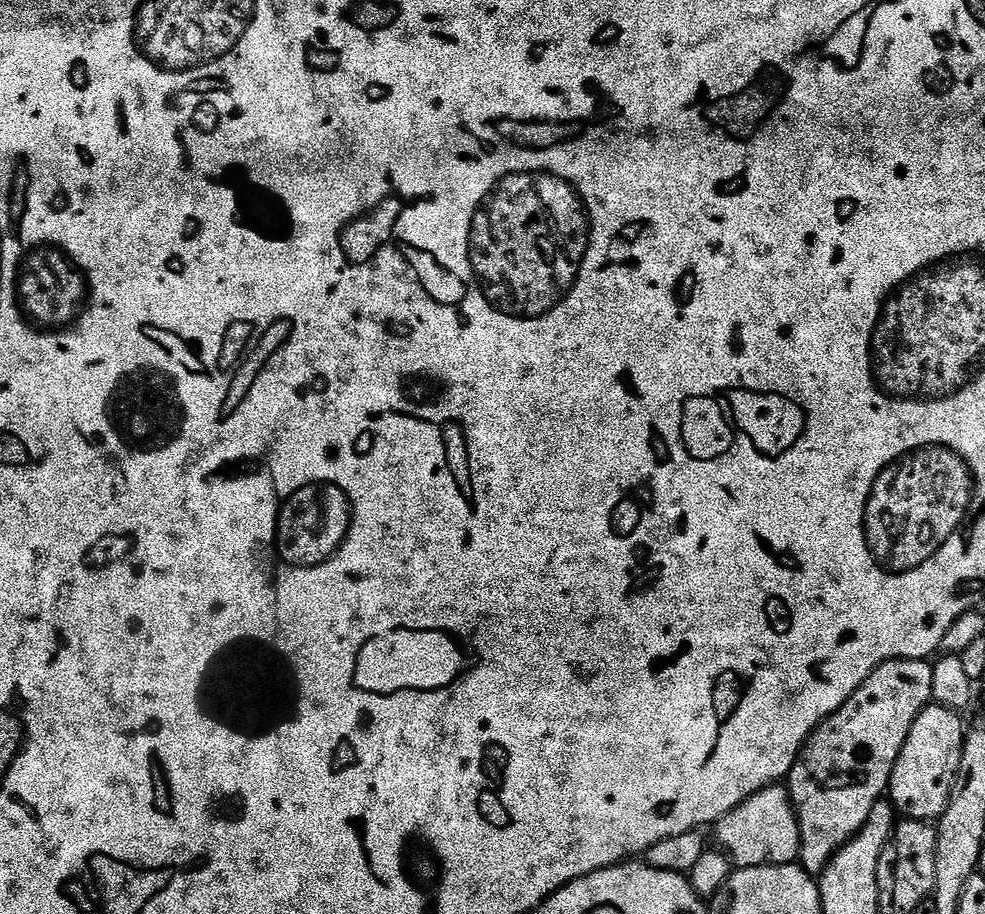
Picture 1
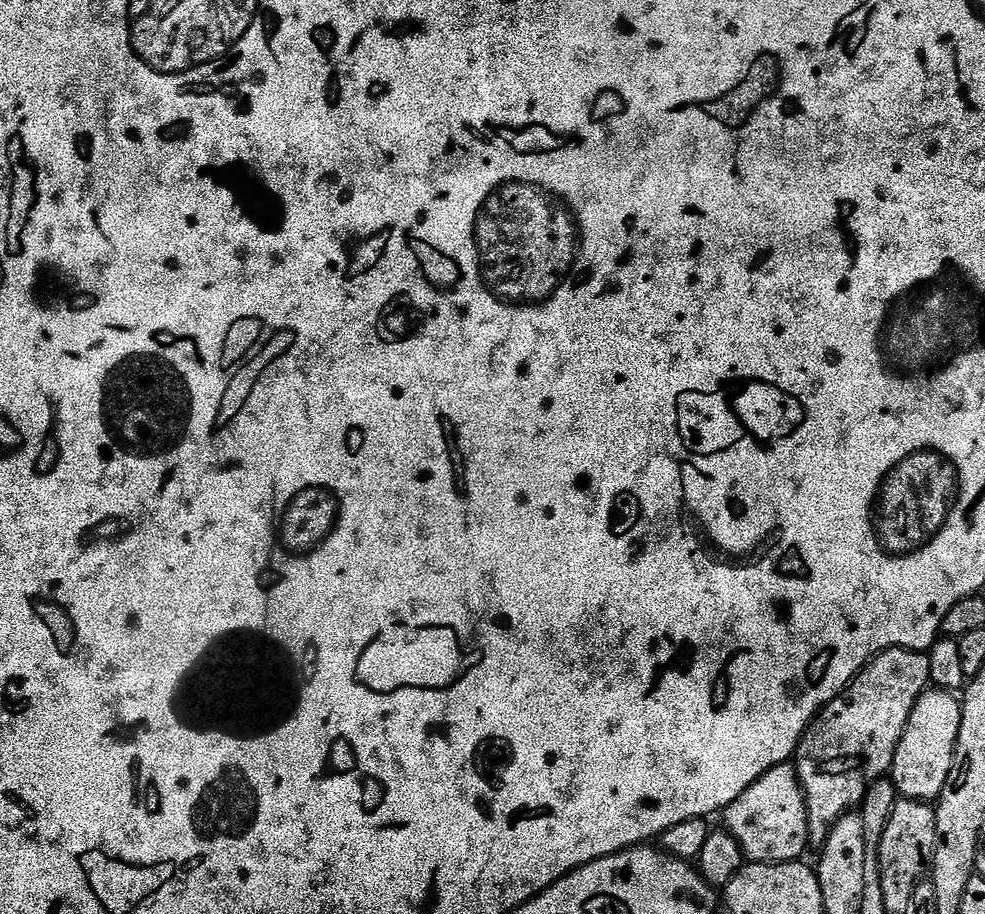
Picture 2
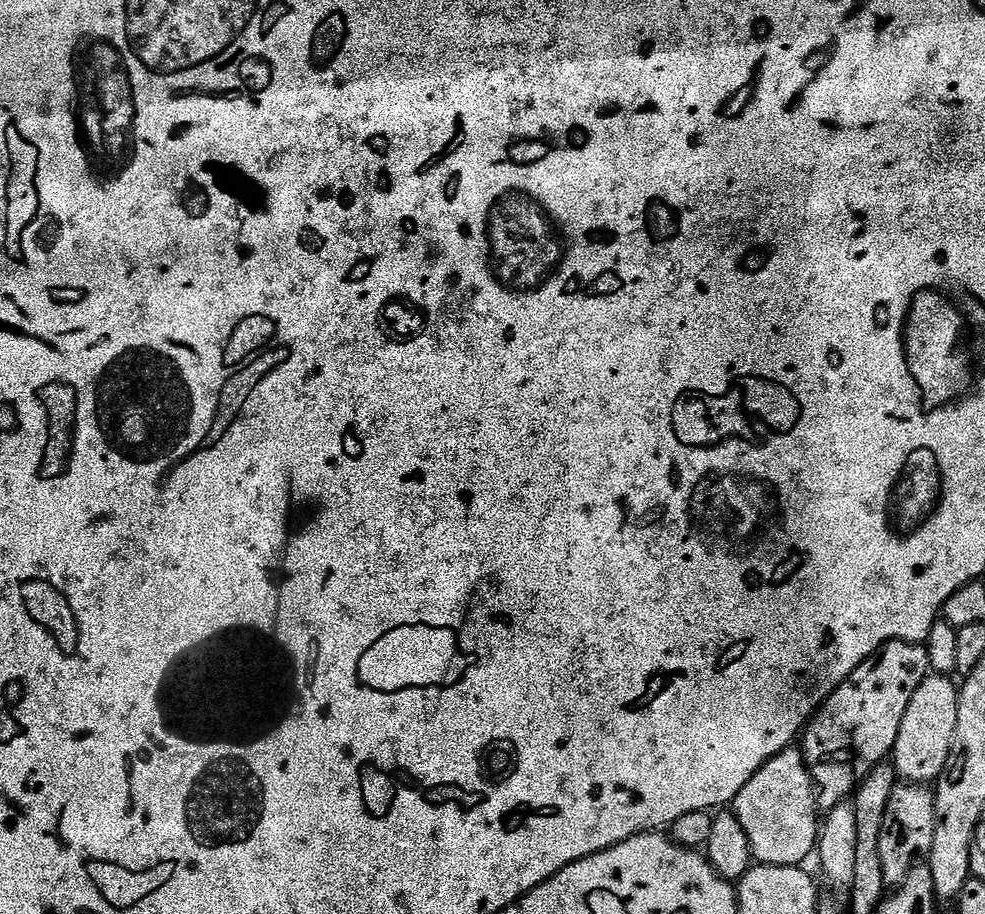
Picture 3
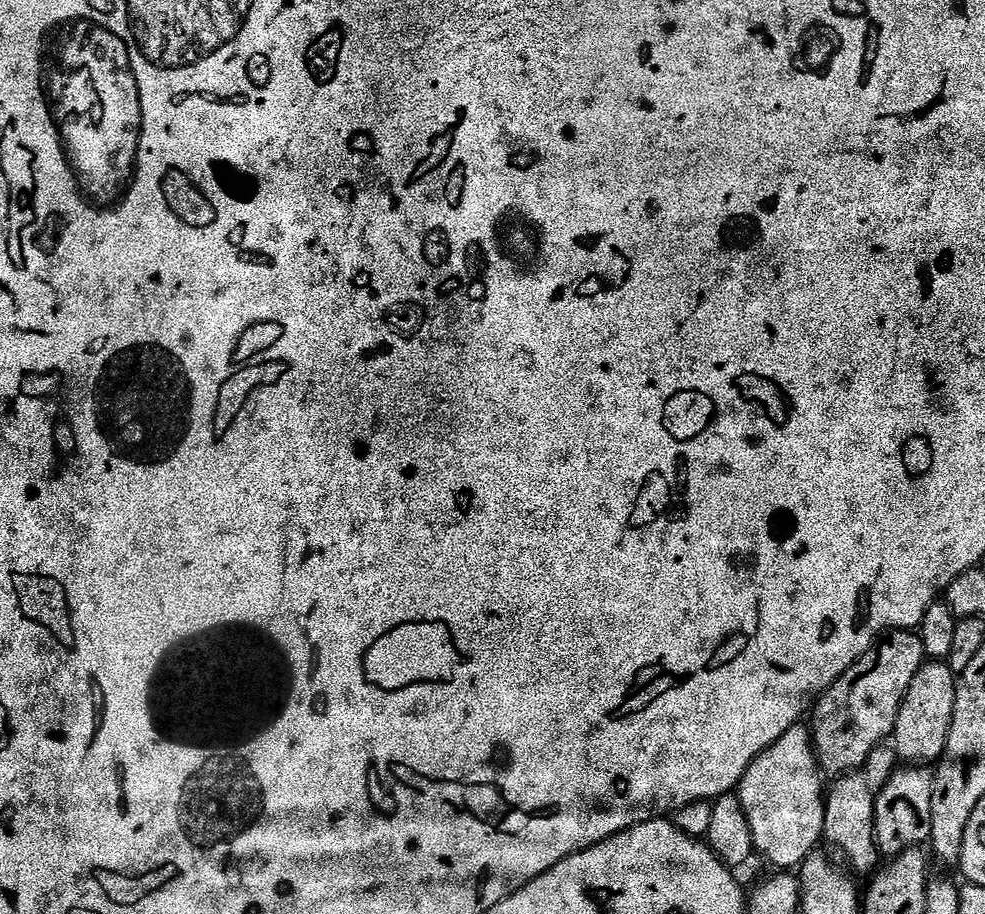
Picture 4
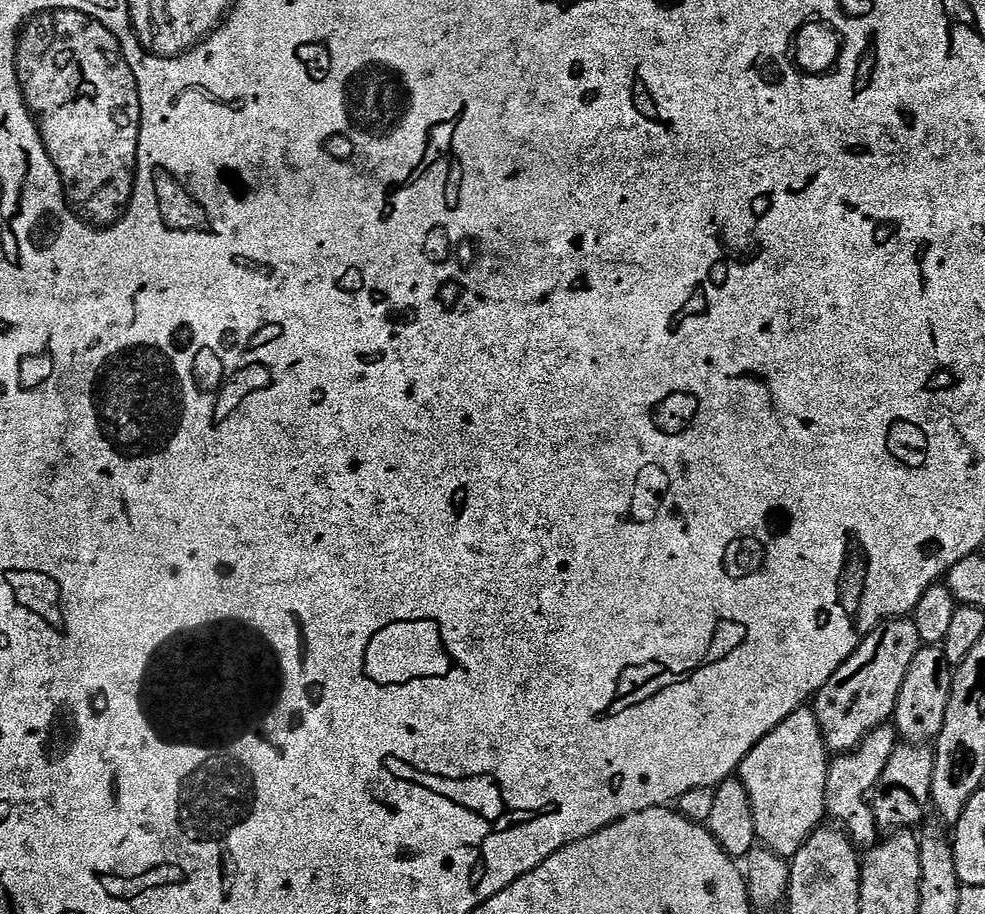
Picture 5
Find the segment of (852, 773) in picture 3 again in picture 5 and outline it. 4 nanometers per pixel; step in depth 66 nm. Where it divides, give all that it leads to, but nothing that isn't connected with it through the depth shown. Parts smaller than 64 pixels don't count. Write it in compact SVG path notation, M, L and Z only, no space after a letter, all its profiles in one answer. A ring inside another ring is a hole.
M911 618L885 620L864 638L846 662L842 662L834 678L814 697L818 726L829 753L855 752L870 730L895 717L898 690L902 690L906 670L910 670L910 662L914 662L914 654L918 654L921 647L918 626Z

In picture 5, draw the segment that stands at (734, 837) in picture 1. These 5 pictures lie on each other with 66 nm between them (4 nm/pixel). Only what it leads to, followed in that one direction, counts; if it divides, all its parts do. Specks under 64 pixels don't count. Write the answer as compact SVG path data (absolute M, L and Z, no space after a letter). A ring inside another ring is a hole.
M811 707L799 708L786 722L779 724L746 758L740 763L738 779L746 786L746 794L750 794L750 806L754 810L754 826L757 841L774 854L791 858L802 850L802 846L810 838L810 834L821 827L826 820L824 799L826 798L826 778L830 753L822 730L818 726L818 718Z

